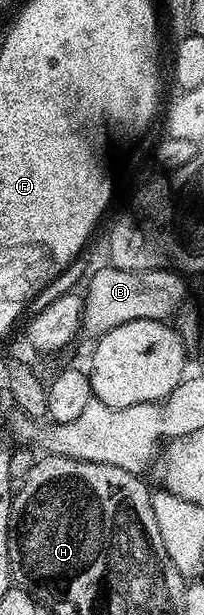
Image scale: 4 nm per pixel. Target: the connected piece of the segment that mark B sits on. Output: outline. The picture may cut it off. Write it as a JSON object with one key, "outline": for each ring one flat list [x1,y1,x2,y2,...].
{"outline":[[104,266,93,277,88,277,89,289,84,289,83,314,81,327,84,335,100,338,115,326,123,326,123,322,139,322,140,320,168,321,182,309,185,300,186,277,171,268,155,270,119,270,112,266]]}

